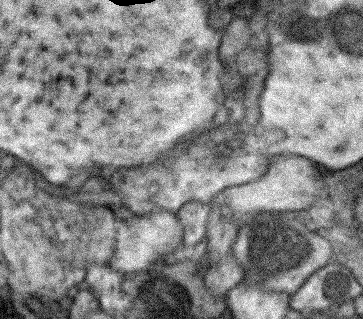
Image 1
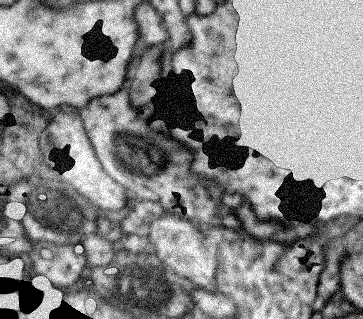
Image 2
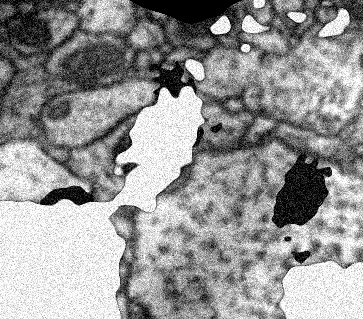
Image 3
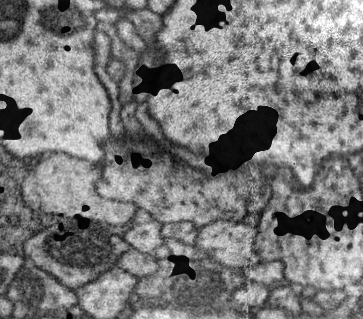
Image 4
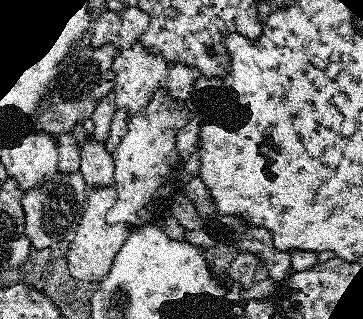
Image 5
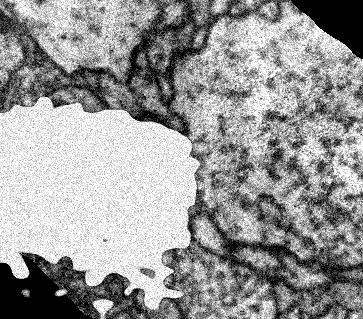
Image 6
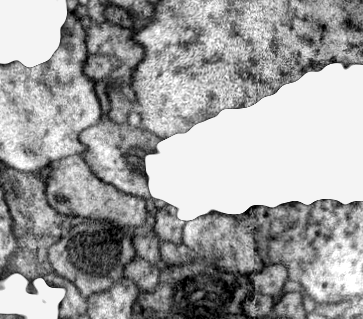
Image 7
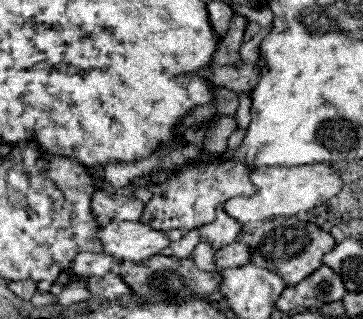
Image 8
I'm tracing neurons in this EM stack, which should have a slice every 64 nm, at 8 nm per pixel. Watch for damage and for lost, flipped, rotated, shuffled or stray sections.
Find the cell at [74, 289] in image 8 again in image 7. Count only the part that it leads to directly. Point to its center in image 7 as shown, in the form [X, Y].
[291, 306]

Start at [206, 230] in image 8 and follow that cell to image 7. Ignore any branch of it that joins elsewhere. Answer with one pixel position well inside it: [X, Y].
[148, 248]

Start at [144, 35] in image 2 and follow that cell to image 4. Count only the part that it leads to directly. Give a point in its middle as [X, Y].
[117, 69]

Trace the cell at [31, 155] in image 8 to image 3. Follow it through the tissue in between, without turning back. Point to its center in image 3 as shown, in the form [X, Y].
[318, 86]

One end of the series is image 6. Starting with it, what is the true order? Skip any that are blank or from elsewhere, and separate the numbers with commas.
6, 3, 2, 7, 1, 4, 5, 8

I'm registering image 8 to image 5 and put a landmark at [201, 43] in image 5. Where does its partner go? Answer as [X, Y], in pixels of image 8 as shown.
[71, 199]

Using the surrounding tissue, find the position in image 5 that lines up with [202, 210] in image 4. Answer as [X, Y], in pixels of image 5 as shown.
[147, 126]

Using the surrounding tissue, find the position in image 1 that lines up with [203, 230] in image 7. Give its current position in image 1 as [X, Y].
[164, 233]

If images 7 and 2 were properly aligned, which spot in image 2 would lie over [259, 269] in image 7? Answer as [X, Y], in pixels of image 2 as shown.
[212, 287]

